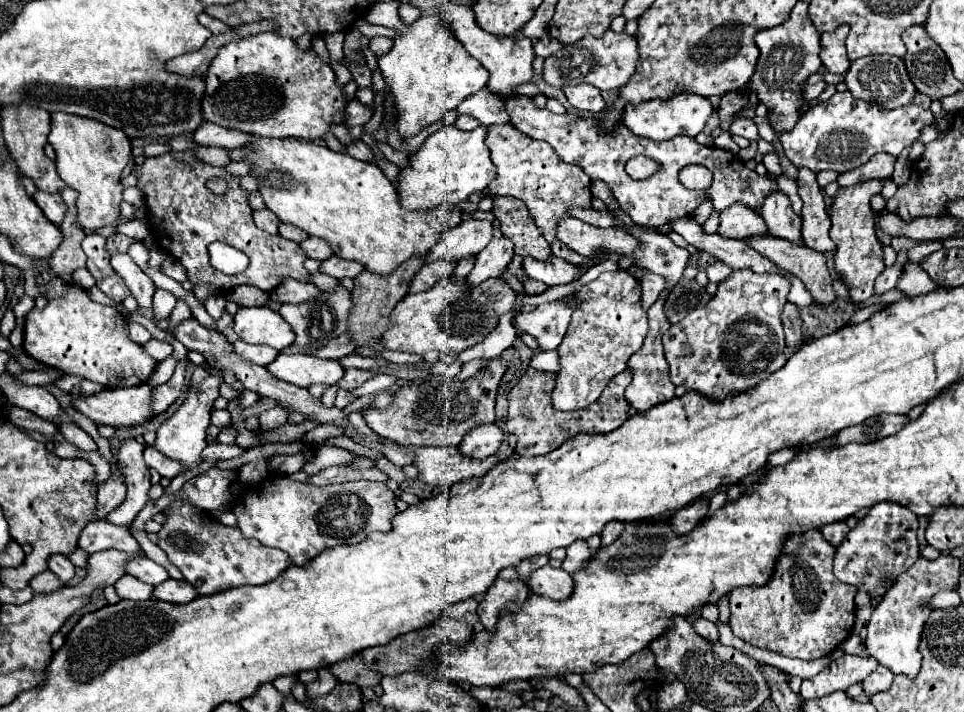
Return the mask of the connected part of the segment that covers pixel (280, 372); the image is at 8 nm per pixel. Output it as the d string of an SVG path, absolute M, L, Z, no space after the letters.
M279 353L273 363L267 365L267 371L275 375L277 379L297 385L297 387L309 387L313 383L327 383L335 385L345 369L331 359L319 359L315 355L285 355Z

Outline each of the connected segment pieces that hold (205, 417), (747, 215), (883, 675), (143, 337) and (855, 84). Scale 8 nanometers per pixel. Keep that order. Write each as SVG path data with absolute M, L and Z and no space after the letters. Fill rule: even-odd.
M209 375L199 389L189 387L189 395L185 403L157 429L155 449L159 449L169 459L175 459L181 463L183 471L193 471L201 465L201 451L207 447L207 427L211 425L211 407L213 401L219 397L219 385L221 381L215 375Z
M735 203L735 207L727 207L727 211L721 213L717 233L731 239L745 239L751 235L767 233L767 223L755 209L743 207L743 203Z
M879 665L869 677L867 681L863 681L863 687L865 687L865 693L867 695L873 695L873 693L879 693L879 691L887 691L893 683L893 673L887 671L887 667Z
M129 323L129 335L131 335L131 339L133 339L135 343L139 343L139 345L145 345L147 341L153 339L153 335L151 335L145 327L141 327L139 323Z
M869 55L869 57L861 57L861 59L853 61L845 75L845 85L855 95L855 99L875 103L877 107L883 107L883 109L903 107L903 105L911 103L911 99L917 93L915 85L911 83L911 79L907 75L903 59L893 57L893 55ZM879 59L881 59L881 65L879 65Z

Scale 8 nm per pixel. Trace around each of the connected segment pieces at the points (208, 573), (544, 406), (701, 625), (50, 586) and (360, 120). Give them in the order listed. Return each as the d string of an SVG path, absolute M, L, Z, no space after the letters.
M187 501L175 503L165 513L167 521L159 531L159 547L199 595L213 595L241 585L263 585L277 579L291 565L285 551L265 547L255 539L245 539L239 527L221 525L209 513L195 509Z
M527 369L521 381L509 391L509 417L507 417L507 431L517 435L517 455L533 457L533 455L547 455L549 451L561 447L567 439L575 437L577 433L607 433L617 429L627 417L631 403L625 399L625 387L631 383L631 371L623 371L609 381L603 395L617 395L617 399L599 399L587 409L581 411L555 411L551 407L551 391L555 389L555 375Z
M697 617L695 619L695 631L707 639L707 641L717 641L719 639L719 631L717 631L717 625L711 623L709 619L703 619L703 617Z
M43 571L43 573L35 575L35 579L31 579L29 585L35 593L49 593L49 591L57 591L61 587L61 583L53 575L53 571Z
M351 99L351 101L347 103L347 109L345 109L345 111L347 111L347 127L365 125L365 123L371 119L371 115L373 115L371 107L359 103L357 99Z

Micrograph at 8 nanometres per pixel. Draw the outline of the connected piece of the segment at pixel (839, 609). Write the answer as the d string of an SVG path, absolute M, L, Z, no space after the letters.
M811 529L803 535L791 535L791 539L783 543L783 553L765 585L735 587L729 593L729 625L733 633L749 645L785 657L811 661L831 653L851 635L855 621L853 597L857 593L857 587L835 579L833 555L835 547L823 539L821 531Z

